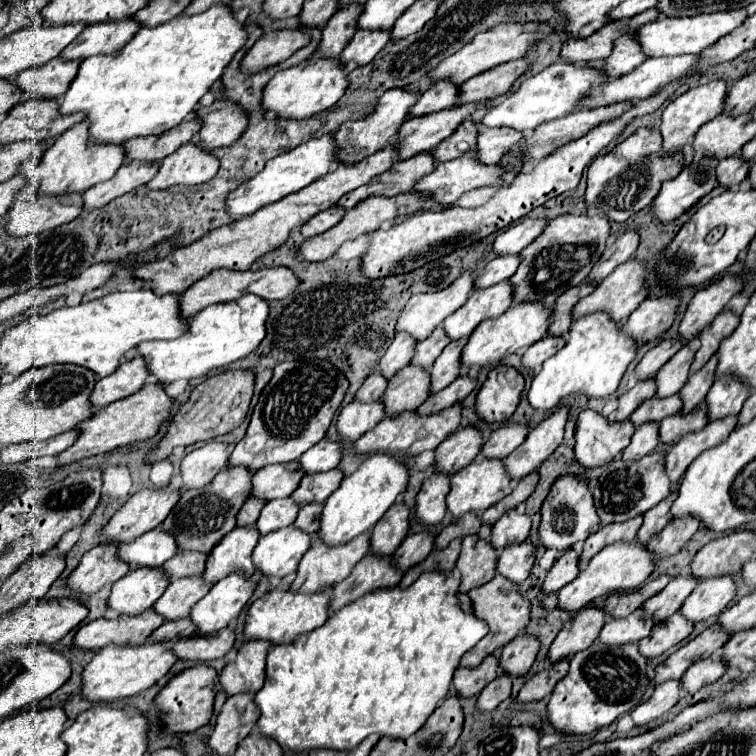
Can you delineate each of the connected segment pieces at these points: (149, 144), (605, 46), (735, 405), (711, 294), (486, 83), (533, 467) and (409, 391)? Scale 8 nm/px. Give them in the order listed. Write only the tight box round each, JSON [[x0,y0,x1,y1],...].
[[124,120,200,162],[562,8,660,64],[704,376,752,422],[678,278,742,340],[456,58,530,104],[504,408,566,480],[382,366,430,416]]

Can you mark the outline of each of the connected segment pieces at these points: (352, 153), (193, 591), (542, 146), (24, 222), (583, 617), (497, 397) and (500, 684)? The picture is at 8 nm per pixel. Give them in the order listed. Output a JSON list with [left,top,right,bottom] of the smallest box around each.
[[336,88,420,162],[152,576,212,620],[522,100,636,158],[4,194,82,238],[548,608,606,664],[476,366,524,424],[476,672,512,712]]

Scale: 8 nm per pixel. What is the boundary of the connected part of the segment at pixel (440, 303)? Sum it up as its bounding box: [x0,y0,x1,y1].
[396,272,474,342]

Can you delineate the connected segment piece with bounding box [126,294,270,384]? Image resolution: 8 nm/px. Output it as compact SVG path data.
M242 296L232 302L222 302L204 308L198 316L192 316L188 322L186 334L176 340L154 340L144 342L136 350L128 352L126 360L132 360L138 352L146 358L150 372L162 384L170 384L174 380L200 378L208 372L228 366L240 358L246 358L250 352L258 348L258 344L266 336L266 320L270 312L270 302L260 300L260 296Z

